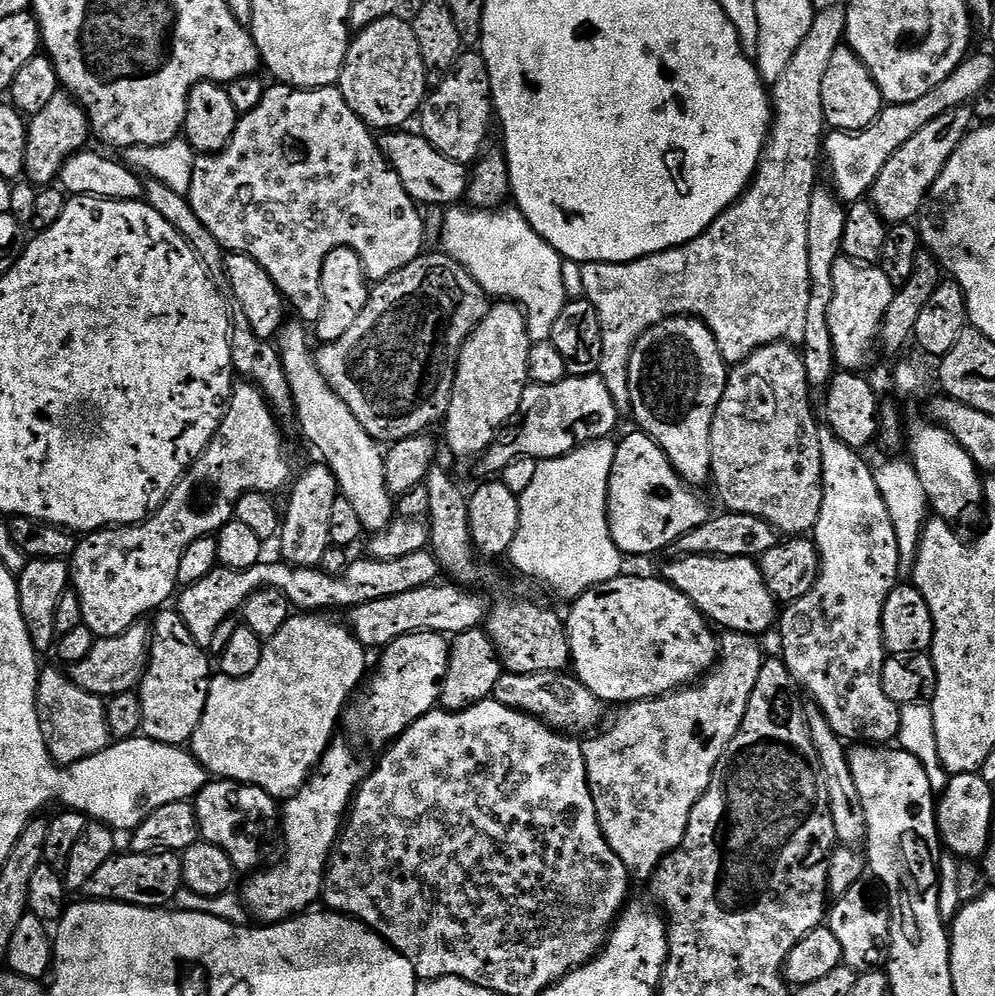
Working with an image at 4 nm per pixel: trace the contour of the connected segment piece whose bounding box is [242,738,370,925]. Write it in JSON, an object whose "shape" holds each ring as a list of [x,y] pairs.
{"shape":[[[333,739],[324,752],[320,763],[312,770],[311,777],[307,784],[291,797],[282,808],[282,848],[284,861],[281,864],[273,863],[259,872],[253,872],[247,877],[248,885],[242,891],[242,899],[251,915],[256,916],[257,921],[265,925],[279,924],[281,920],[290,920],[293,916],[311,909],[315,900],[319,901],[322,896],[324,877],[328,871],[330,857],[340,838],[342,825],[346,820],[346,813],[356,795],[357,788],[366,777],[368,777],[369,765],[364,765],[356,757],[352,744],[348,740]]]}

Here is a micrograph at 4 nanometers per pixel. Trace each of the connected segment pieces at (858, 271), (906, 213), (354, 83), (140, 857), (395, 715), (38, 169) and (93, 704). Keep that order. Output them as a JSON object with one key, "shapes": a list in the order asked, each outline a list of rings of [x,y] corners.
{"shapes":[[[[841,258],[834,262],[834,298],[830,298],[830,339],[834,341],[837,369],[859,373],[878,352],[880,323],[890,310],[890,302],[897,289],[886,274],[874,264],[860,264],[857,260]]],[[[971,107],[951,108],[946,110],[946,114],[938,114],[934,122],[922,126],[922,130],[918,130],[918,134],[910,138],[910,142],[894,150],[890,162],[882,166],[882,174],[878,174],[870,193],[872,205],[878,210],[880,217],[889,225],[915,221],[924,200],[926,204],[929,199],[932,184],[939,178],[940,171],[946,166],[946,162],[950,162],[954,150],[958,150],[960,143],[973,128],[974,112]]],[[[378,18],[351,37],[338,85],[346,106],[373,130],[400,130],[420,111],[430,91],[429,73],[418,50],[418,38],[408,20]]],[[[133,852],[111,856],[82,890],[90,900],[107,900],[114,904],[133,904],[139,908],[164,908],[177,899],[184,887],[182,862],[175,852]]],[[[415,632],[398,638],[383,649],[377,676],[364,700],[364,725],[360,732],[374,747],[383,749],[407,730],[418,718],[433,711],[440,703],[440,688],[448,669],[450,644],[439,632]]],[[[63,90],[54,94],[54,99],[38,115],[28,120],[24,163],[27,183],[37,186],[55,185],[59,181],[62,166],[66,166],[72,155],[87,145],[84,144],[87,140],[90,140],[90,129],[83,106]]],[[[46,666],[40,668],[40,678],[36,682],[36,709],[38,710],[38,718],[42,726],[42,734],[48,747],[48,753],[57,764],[67,766],[77,764],[83,760],[90,760],[99,757],[104,749],[108,747],[110,733],[104,706],[105,701],[101,697],[82,690],[82,686],[75,684],[71,675],[65,669],[63,672],[60,668],[46,668]]]]}

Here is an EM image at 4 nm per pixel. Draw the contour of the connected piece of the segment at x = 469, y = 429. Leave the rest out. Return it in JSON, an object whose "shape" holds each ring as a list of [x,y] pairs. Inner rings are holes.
{"shape":[[[511,302],[493,303],[482,318],[482,322],[478,322],[476,329],[466,338],[458,358],[448,415],[442,421],[444,440],[458,459],[468,460],[471,456],[473,458],[483,456],[485,449],[495,442],[505,425],[519,412],[522,394],[530,383],[526,362],[530,359],[530,346],[533,343],[532,337],[528,334],[524,309]]]}

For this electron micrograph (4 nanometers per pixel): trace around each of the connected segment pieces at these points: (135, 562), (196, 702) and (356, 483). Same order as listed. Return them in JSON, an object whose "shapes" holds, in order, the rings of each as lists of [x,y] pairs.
{"shapes":[[[[240,383],[233,387],[215,438],[176,483],[175,490],[168,495],[157,512],[153,512],[139,524],[89,532],[77,543],[76,553],[70,558],[70,584],[82,602],[83,627],[93,637],[117,636],[130,630],[130,626],[141,623],[147,612],[152,614],[163,609],[167,605],[164,603],[172,595],[172,599],[177,595],[180,584],[178,566],[182,562],[182,554],[186,554],[186,546],[190,546],[190,542],[198,542],[198,538],[203,536],[219,533],[220,529],[227,526],[234,519],[236,504],[243,496],[251,492],[276,494],[279,488],[289,487],[294,471],[292,472],[292,464],[288,461],[288,448],[280,437],[281,421],[255,384]]],[[[160,610],[150,624],[148,669],[138,685],[144,719],[143,735],[163,744],[184,746],[191,741],[206,710],[214,668],[208,665],[209,653],[198,646],[179,611]]],[[[285,323],[278,337],[282,366],[292,391],[295,419],[300,419],[305,438],[320,451],[319,459],[336,475],[336,481],[340,483],[340,495],[354,505],[358,518],[362,518],[365,533],[381,532],[394,520],[394,497],[388,486],[385,453],[378,441],[366,434],[362,422],[354,418],[350,406],[346,406],[346,402],[342,402],[342,398],[332,392],[326,378],[322,378],[316,365],[314,348],[308,345],[308,336],[304,333],[305,325],[295,323]]]]}

